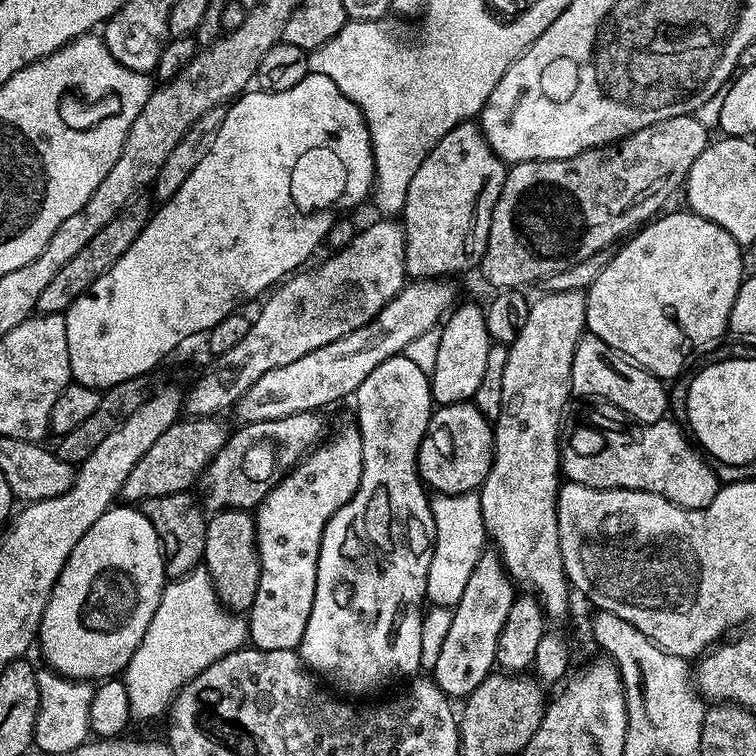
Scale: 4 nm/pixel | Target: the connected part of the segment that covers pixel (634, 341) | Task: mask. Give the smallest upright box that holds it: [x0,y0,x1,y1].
[586,210,746,382]

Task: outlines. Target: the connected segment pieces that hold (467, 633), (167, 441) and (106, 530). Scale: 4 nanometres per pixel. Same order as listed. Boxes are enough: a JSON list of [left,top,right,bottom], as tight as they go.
[[434,550,514,698],[120,416,230,502],[38,507,164,682]]

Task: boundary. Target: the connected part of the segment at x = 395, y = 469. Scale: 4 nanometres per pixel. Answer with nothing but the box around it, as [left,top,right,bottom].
[299,354,436,698]

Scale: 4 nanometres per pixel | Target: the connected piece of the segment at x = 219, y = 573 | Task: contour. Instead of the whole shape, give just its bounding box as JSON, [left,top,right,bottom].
[202,508,260,613]

